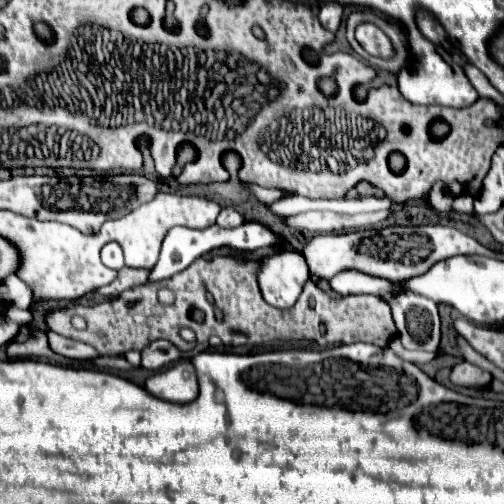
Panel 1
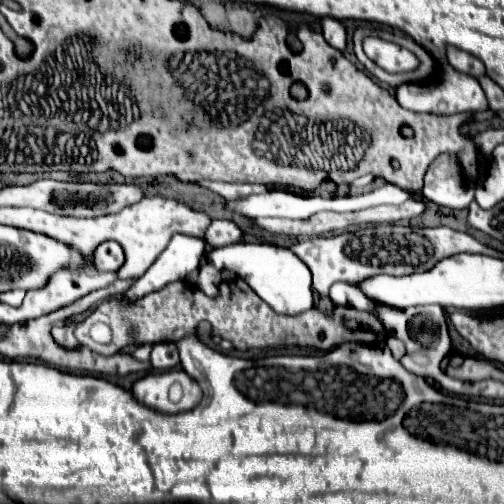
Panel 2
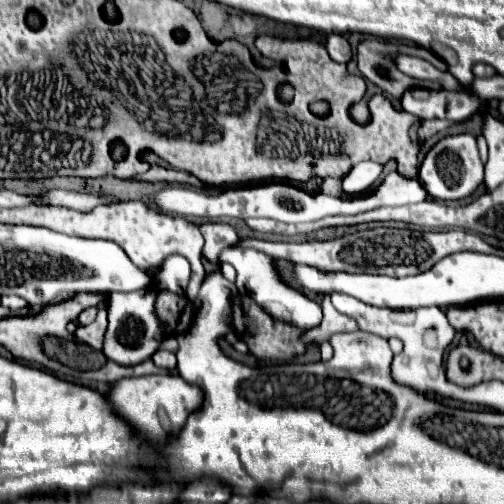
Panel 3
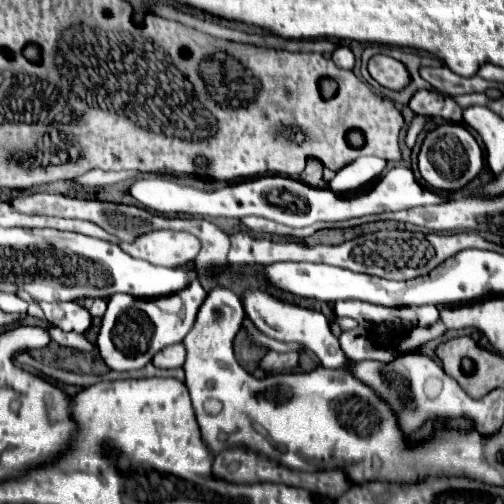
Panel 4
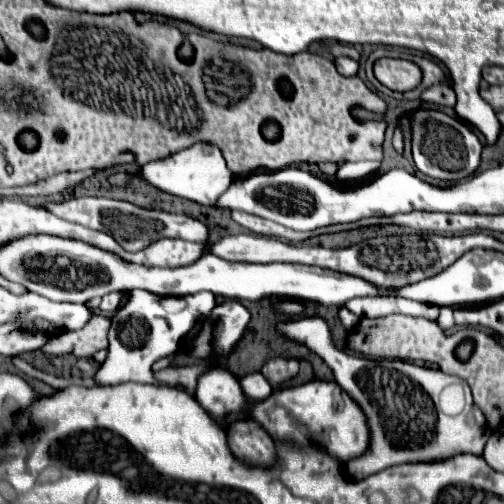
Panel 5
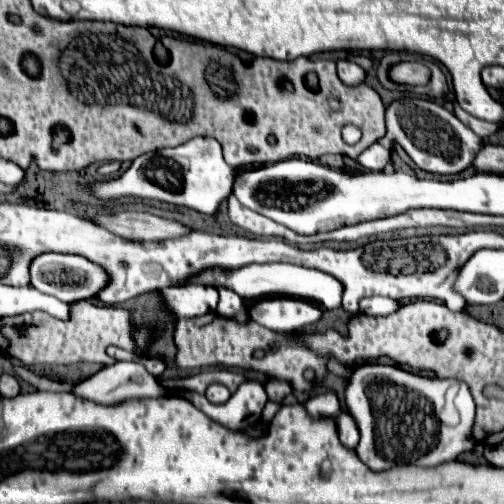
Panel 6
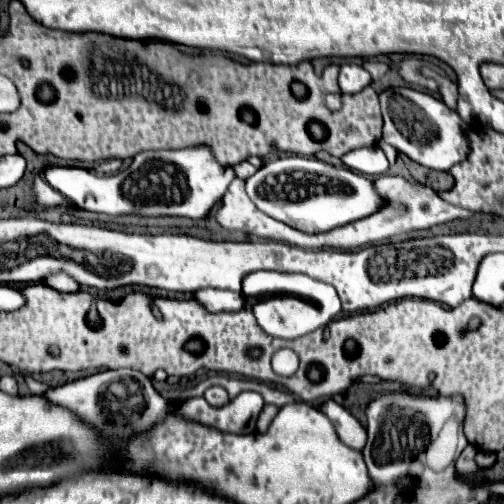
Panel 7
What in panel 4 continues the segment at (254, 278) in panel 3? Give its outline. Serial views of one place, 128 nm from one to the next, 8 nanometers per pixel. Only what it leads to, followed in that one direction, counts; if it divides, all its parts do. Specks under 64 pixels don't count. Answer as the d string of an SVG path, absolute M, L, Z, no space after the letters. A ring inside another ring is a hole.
M246 290L246 294L244 294L244 308L246 308L248 318L254 322L254 326L260 332L264 332L266 336L270 336L274 340L296 342L296 344L312 350L318 356L318 360L320 360L320 364L324 368L332 366L332 356L344 354L340 344L338 344L338 340L334 338L334 334L332 334L332 330L328 326L326 316L320 314L320 312L286 304L286 302L270 296L268 292L262 292L262 290Z

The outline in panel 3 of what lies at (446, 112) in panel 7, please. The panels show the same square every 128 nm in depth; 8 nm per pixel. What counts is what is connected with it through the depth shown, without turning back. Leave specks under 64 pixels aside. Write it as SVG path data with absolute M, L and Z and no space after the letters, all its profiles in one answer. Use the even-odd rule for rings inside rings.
M456 134L456 136L446 136L440 142L436 142L426 154L420 166L418 178L424 190L436 200L468 198L484 180L484 164L478 154L476 138L472 134Z

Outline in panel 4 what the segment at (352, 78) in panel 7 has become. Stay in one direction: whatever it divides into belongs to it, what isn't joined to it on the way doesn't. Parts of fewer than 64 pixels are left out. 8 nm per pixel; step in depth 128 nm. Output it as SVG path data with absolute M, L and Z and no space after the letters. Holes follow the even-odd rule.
M340 46L338 50L334 50L332 52L332 60L334 60L334 64L338 68L344 68L344 70L352 70L354 68L354 54L346 46Z

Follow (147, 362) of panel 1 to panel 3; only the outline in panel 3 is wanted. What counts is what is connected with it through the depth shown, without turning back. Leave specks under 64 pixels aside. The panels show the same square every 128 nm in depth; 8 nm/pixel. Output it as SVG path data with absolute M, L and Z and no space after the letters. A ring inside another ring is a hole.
M158 350L154 356L152 356L154 364L164 368L164 370L176 370L176 354L174 352L168 352L168 350Z

